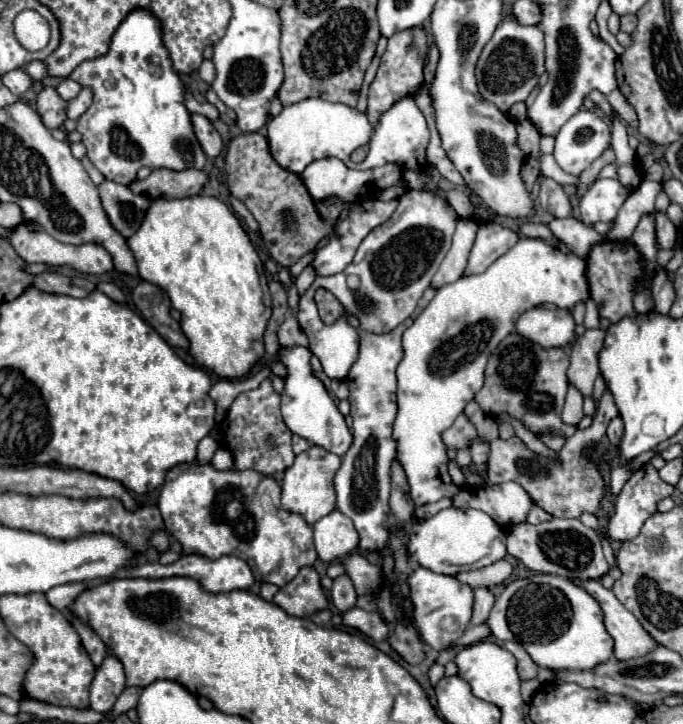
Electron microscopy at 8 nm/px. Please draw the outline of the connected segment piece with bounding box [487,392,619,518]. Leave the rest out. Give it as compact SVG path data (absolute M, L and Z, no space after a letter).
M611 392L603 394L603 400L597 402L597 414L593 416L593 424L585 430L577 430L571 438L567 438L565 446L555 458L545 458L531 452L519 438L509 440L493 440L491 442L491 456L487 462L487 480L491 484L499 482L517 482L525 488L531 500L557 518L579 518L581 514L589 512L597 518L603 516L603 500L605 500L605 482L597 462L585 452L587 446L595 448L599 440L605 436L609 422L617 416L617 408L613 402Z

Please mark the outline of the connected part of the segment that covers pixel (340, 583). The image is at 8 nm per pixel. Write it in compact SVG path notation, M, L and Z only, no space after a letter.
M339 576L333 580L331 588L331 602L339 612L347 612L357 602L357 592L353 588L353 582L349 576Z

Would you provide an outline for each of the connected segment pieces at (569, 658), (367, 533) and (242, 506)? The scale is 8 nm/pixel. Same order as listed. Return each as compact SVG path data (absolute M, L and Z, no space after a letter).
M533 574L513 580L495 600L485 622L499 642L515 640L541 668L591 670L613 656L613 638L603 624L599 602L571 580L551 574Z
M403 322L389 334L371 334L363 332L359 358L347 374L349 402L353 416L353 444L343 456L341 468L335 474L337 490L337 510L353 520L355 530L359 532L359 552L381 552L387 542L389 532L389 490L391 478L389 468L395 458L395 442L391 438L393 420L397 414L395 390L397 378L395 368L403 358L401 334L411 324Z
M197 460L189 464L177 464L165 476L165 484L159 494L159 510L167 532L181 542L183 554L197 554L209 560L237 556L251 566L257 582L285 586L299 574L301 568L313 566L317 560L311 526L303 520L303 516L283 510L281 484L273 476L259 474L255 470L217 470L213 464L199 464Z

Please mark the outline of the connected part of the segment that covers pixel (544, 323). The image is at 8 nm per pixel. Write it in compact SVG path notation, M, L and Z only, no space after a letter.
M531 308L517 320L517 332L541 348L563 348L575 336L575 320L569 310Z

